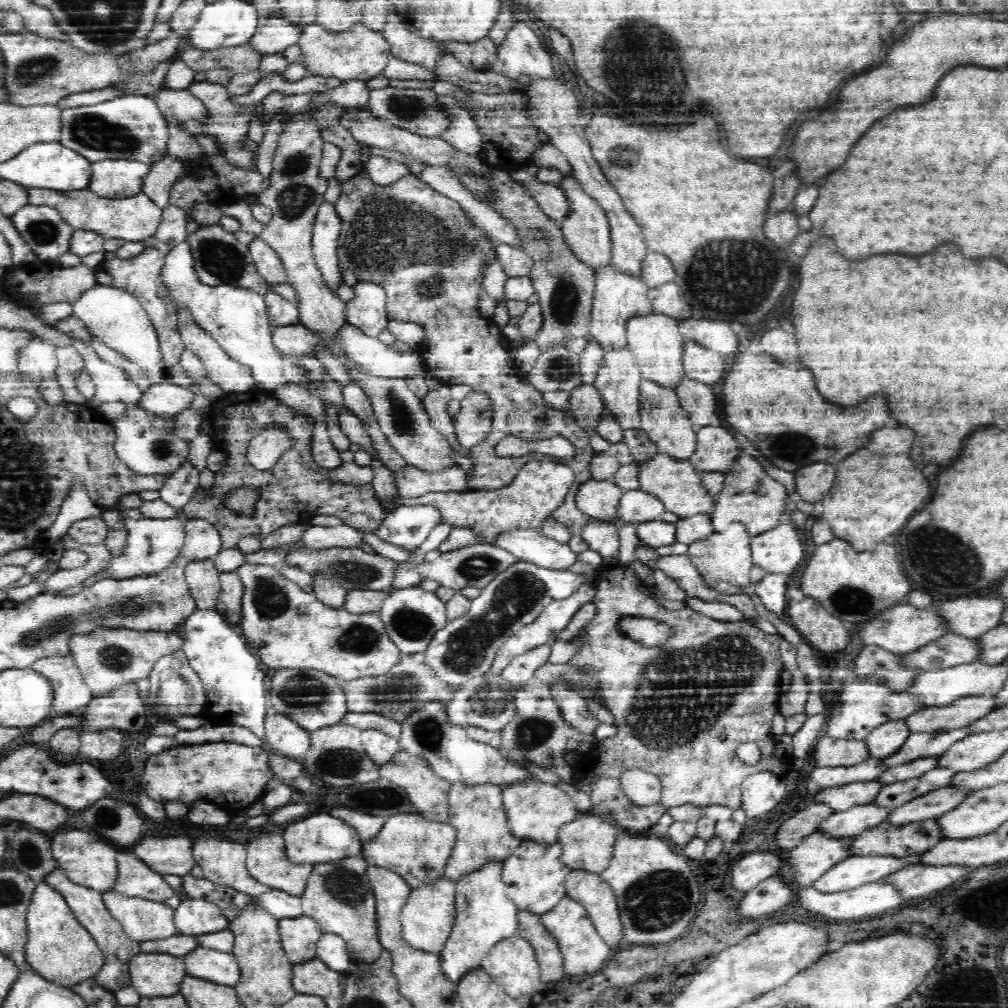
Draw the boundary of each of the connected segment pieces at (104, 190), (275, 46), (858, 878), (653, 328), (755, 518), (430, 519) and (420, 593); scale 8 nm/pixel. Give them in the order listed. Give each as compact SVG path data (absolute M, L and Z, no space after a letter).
M102 160L93 164L89 190L106 199L128 199L142 191L150 170L134 160Z
M278 14L261 19L256 32L249 38L249 45L256 52L272 54L282 52L288 46L299 44L303 28L295 22L284 20Z
M924 853L896 857L888 855L851 856L835 864L812 884L820 892L840 892L893 875L901 868L920 864Z
M650 313L648 316L633 316L626 324L627 346L634 353L644 379L660 386L675 389L685 377L682 354L684 337L678 328L678 320L671 316Z
M741 452L737 462L723 473L724 486L716 495L716 506L709 513L715 532L722 532L729 524L738 521L744 523L750 536L754 537L778 527L785 520L784 510L789 492L781 482L770 478L754 457Z
M400 505L394 512L385 516L375 533L384 542L394 543L402 548L412 550L412 548L418 548L428 538L430 531L441 522L440 511L432 505Z
M419 585L395 589L389 593L379 614L388 637L403 656L423 653L434 634L448 622L445 602L438 598L436 591L424 590Z

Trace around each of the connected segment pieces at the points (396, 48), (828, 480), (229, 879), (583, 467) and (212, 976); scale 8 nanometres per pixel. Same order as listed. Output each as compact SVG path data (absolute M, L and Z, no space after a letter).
M386 24L386 26L384 26L382 30L382 34L386 37L386 40L390 43L391 54L393 56L395 56L396 58L399 58L400 60L406 60L411 63L422 65L434 72L435 72L437 60L444 53L448 53L452 55L451 52L447 52L447 50L443 50L443 48L441 47L441 43L438 43L434 40L420 38L419 36L416 36L413 32L406 30L406 28L402 26L402 24Z
M816 462L800 468L794 472L794 476L795 490L800 494L801 499L816 504L834 484L834 466Z
M204 836L202 840L193 840L193 857L197 865L203 870L204 878L219 885L226 885L240 892L246 892L253 898L259 898L261 894L272 890L271 886L256 880L247 869L246 844L239 843L233 838L216 838L216 836Z
M366 153L362 156L361 160L363 162L363 170L360 173L356 173L355 176L352 177L352 180L350 180L350 188L348 188L348 212L338 212L338 215L340 216L340 221L342 221L341 232L340 232L340 236L338 238L338 242L337 242L338 258L339 258L341 270L350 270L352 273L354 273L354 275L357 277L357 280L359 282L360 281L368 282L368 283L374 282L375 284L378 284L378 285L382 286L382 288L385 289L385 292L386 292L386 315L388 315L389 320L396 319L396 320L404 321L404 322L415 322L416 324L419 324L420 326L422 326L424 334L425 334L424 342L426 343L426 348L427 348L427 352L423 357L424 362L426 362L425 363L426 374L440 379L440 381L442 381L442 386L454 386L455 384L467 384L468 386L471 386L471 388L474 389L474 391L480 391L482 393L486 393L486 395L488 395L488 397L490 397L490 399L492 399L492 401L494 401L494 410L492 410L493 427L492 427L492 430L490 430L490 434L488 434L488 436L486 436L486 438L484 438L484 440L482 440L482 442L478 442L478 444L476 444L476 446L472 446L472 448L470 448L470 451L472 451L472 454L470 454L470 457L471 457L472 462L474 464L474 469L473 469L473 472L471 474L468 474L468 479L467 479L468 480L468 487L466 489L468 489L468 490L476 490L476 489L478 489L478 490L494 490L494 489L499 489L499 488L508 486L514 480L514 478L516 478L516 475L518 474L518 472L520 472L520 469L527 462L530 462L531 460L538 460L540 457L546 457L546 456L541 456L538 452L528 452L528 454L522 454L522 456L510 456L508 458L498 456L498 453L496 452L496 444L498 444L498 442L500 442L500 440L502 440L502 438L504 438L505 436L508 436L508 434L518 436L518 437L520 437L524 440L528 440L528 441L546 440L547 438L552 438L553 436L564 436L564 438L567 438L574 445L575 453L571 459L560 458L560 457L550 457L550 459L552 461L555 460L557 463L566 463L566 465L568 465L570 467L570 469L572 469L572 471L574 471L574 484L572 484L572 486L570 487L570 490L568 491L568 494L566 494L566 498L564 498L564 504L562 504L562 506L556 508L554 510L554 512L552 512L552 515L550 516L550 518L556 519L558 522L565 524L572 531L572 533L578 533L592 519L588 515L586 515L586 513L584 513L584 512L580 511L580 509L578 509L577 504L575 503L575 499L577 498L578 488L580 488L580 486L582 486L582 484L584 484L584 482L586 482L586 480L592 479L592 475L591 475L591 472L589 469L589 464L590 464L591 458L596 454L596 452L590 446L588 433L586 433L584 431L584 428L582 428L580 425L578 425L576 423L575 418L573 417L573 414L571 413L571 411L568 408L564 408L561 411L556 410L556 409L551 409L551 408L549 409L548 405L546 405L546 403L544 403L544 399L542 399L543 392L541 391L541 389L534 390L534 388L532 388L532 386L530 386L530 384L528 384L528 382L524 382L524 386L522 386L522 382L520 382L520 376L518 376L518 372L516 372L516 362L514 362L514 358L512 358L512 354L510 354L510 348L508 348L508 344L504 344L504 336L492 336L492 332L490 332L490 328L492 328L492 326L493 326L492 320L489 318L484 318L484 317L482 317L482 315L480 315L480 309L478 309L478 298L480 298L480 292L483 290L484 262L486 262L486 260L491 260L490 258L492 258L492 256L494 256L494 258L495 258L494 243L492 243L492 241L490 241L490 239L488 239L488 233L486 233L486 231L484 231L484 229L482 229L480 227L476 227L476 225L471 224L469 217L467 216L467 214L465 214L465 211L461 208L461 205L458 204L457 201L451 200L449 198L449 196L446 196L446 195L442 194L441 192L433 190L428 184L425 184L422 180L419 180L413 173L408 173L407 176L400 177L398 181L394 182L394 184L390 184L390 185L375 184L370 179L370 176L368 175L368 171L366 171L366 164L368 164L368 158L370 158L368 153Z
M199 946L186 953L183 962L187 975L232 987L239 981L240 967L233 952Z

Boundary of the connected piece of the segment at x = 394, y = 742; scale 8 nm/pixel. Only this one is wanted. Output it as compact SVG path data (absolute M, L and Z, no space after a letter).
M376 729L362 731L361 741L366 755L378 765L390 763L402 751L399 739Z

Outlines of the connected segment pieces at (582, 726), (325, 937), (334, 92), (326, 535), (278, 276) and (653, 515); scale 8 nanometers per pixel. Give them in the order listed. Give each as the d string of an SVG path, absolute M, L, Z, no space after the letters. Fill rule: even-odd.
M558 686L557 690L551 691L550 696L559 704L563 719L579 734L593 734L595 728L601 723L592 716L584 703L584 698L578 693Z
M323 932L316 943L316 950L316 957L338 972L344 973L354 965L348 953L348 945L340 935Z
M342 80L340 86L318 96L310 97L311 104L342 104L345 108L366 107L369 101L369 88L366 80ZM329 102L329 103L328 103Z
M344 524L337 527L306 526L304 534L304 546L309 549L352 548L364 542L362 532Z
M256 236L248 244L248 248L258 273L268 285L287 284L287 275L284 265L282 265L282 259L278 257L278 253L265 240Z
M643 490L625 491L620 497L617 520L620 523L643 523L658 520L666 512L662 500Z

